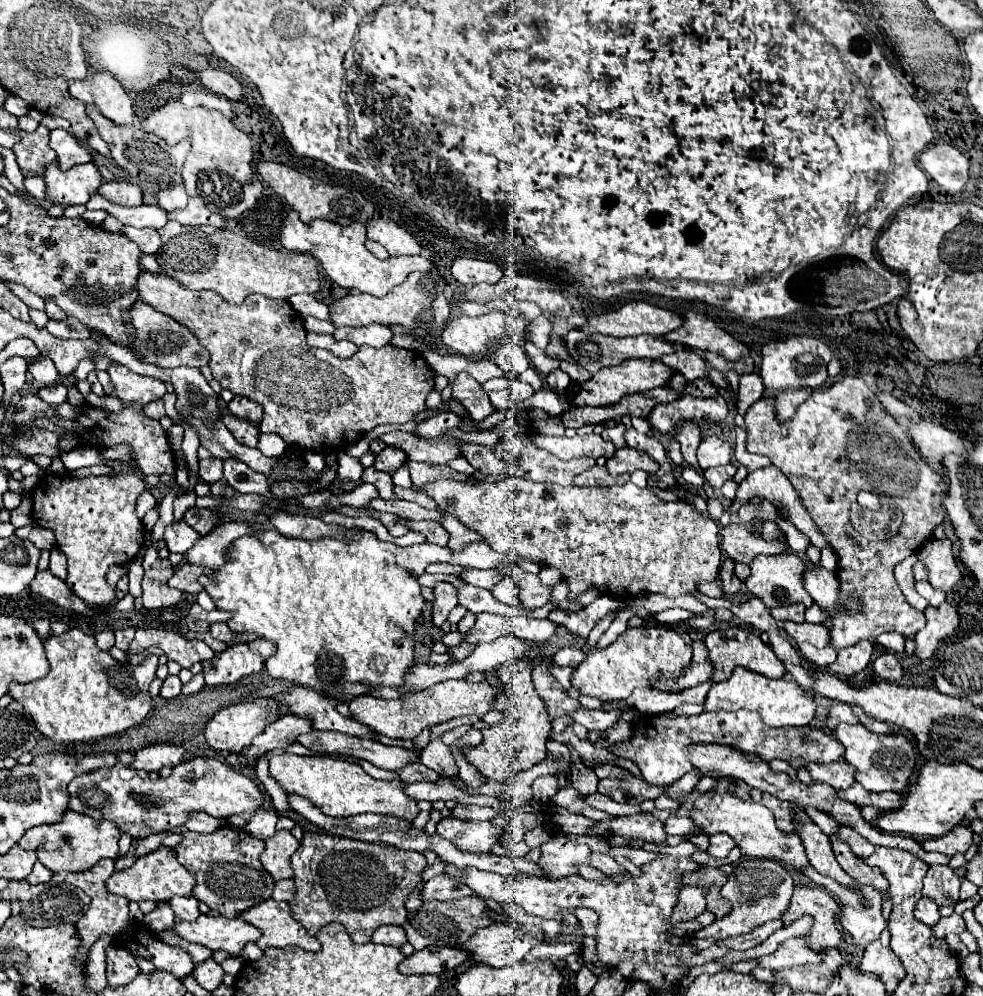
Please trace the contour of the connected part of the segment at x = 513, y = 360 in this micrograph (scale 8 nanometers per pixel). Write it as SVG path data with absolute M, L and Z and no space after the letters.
M504 343L492 349L492 361L504 371L516 371L516 373L524 373L530 367L530 359L524 351L522 345L518 343Z

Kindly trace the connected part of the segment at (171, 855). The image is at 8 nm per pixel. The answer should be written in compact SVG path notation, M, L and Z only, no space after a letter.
M160 847L158 851L138 857L138 861L122 871L114 871L114 875L110 875L108 883L106 883L108 891L114 895L122 895L128 901L144 901L144 899L152 899L152 901L170 901L174 895L180 897L190 897L192 889L194 889L194 877L188 873L186 867L182 867L176 859L176 851L172 847Z

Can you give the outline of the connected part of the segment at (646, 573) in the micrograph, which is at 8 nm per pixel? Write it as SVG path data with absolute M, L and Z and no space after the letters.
M506 477L496 483L436 481L418 487L418 491L432 497L442 511L454 515L462 525L482 535L494 551L516 553L522 561L558 569L562 581L570 589L570 599L580 597L588 589L596 589L600 595L610 595L620 601L646 593L662 593L668 597L694 595L698 593L698 583L718 581L720 577L722 551L718 523L698 513L686 501L662 501L652 489L640 489L630 481L612 487L560 487L554 483Z

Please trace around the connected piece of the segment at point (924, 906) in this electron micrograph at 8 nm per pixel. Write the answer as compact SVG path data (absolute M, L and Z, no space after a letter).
M922 897L922 899L918 901L916 909L914 909L914 917L916 917L916 919L920 919L924 925L934 927L934 925L938 923L938 919L940 919L938 905L936 905L936 903L932 903L932 899L924 899L924 897Z

